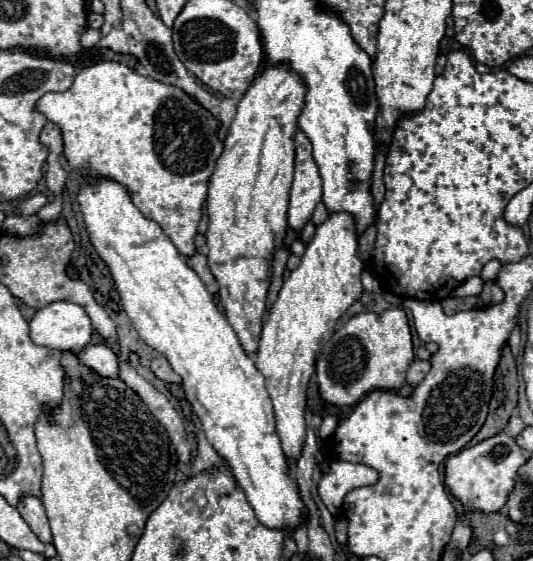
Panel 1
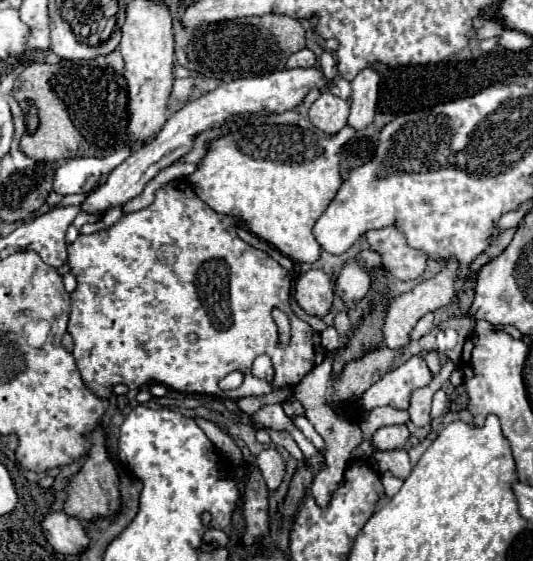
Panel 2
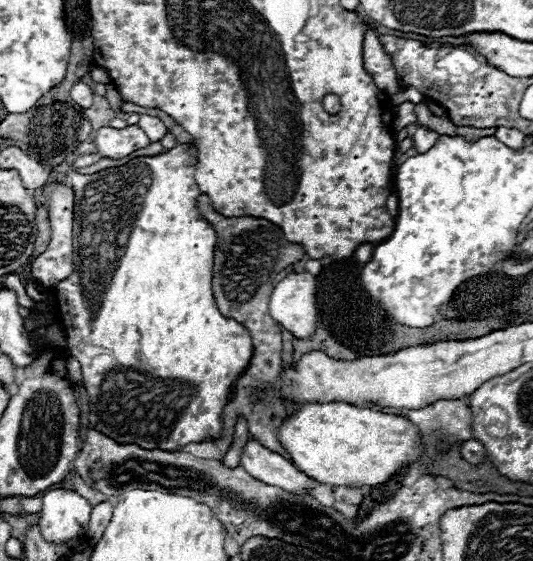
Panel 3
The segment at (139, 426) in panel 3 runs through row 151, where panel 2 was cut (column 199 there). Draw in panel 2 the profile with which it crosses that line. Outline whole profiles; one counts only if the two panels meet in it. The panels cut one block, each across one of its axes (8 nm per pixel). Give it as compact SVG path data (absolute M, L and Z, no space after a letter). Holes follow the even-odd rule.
M246 126L244 130L240 130L240 132L234 132L234 134L228 134L228 136L224 136L224 138L220 138L220 140L214 140L212 142L212 146L210 146L210 152L206 154L206 158L204 158L204 162L198 166L198 170L194 172L194 174L190 174L188 176L188 180L190 180L190 184L192 184L192 188L194 188L194 192L212 208L212 210L216 210L216 212L220 212L220 214L226 214L226 216L232 216L232 218L238 218L238 220L244 220L246 222L246 226L250 228L250 232L254 232L258 238L262 238L262 240L266 240L268 244L272 244L274 248L278 248L284 256L288 256L290 260L294 260L294 262L306 262L306 264L314 264L318 258L320 258L320 252L322 252L322 248L320 248L320 244L316 242L316 238L314 238L314 234L312 234L312 228L314 228L314 224L316 224L316 220L324 214L324 210L328 208L328 204L332 202L332 198L336 196L336 192L338 192L338 188L340 188L340 184L342 184L342 178L340 178L340 172L338 172L338 160L340 160L340 148L350 140L350 136L352 136L352 132L356 134L356 130L352 128L352 126L346 126L346 128L342 128L338 134L334 134L334 136L324 136L324 134L320 134L320 132L314 132L314 130L308 130L308 128L300 128L300 126Z

